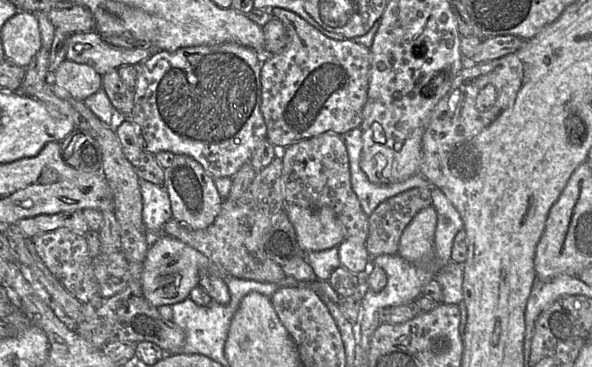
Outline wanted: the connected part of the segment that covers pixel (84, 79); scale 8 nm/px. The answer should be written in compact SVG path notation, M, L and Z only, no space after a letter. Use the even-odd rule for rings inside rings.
M64 60L54 72L52 82L73 98L84 101L102 88L102 75L87 64Z

